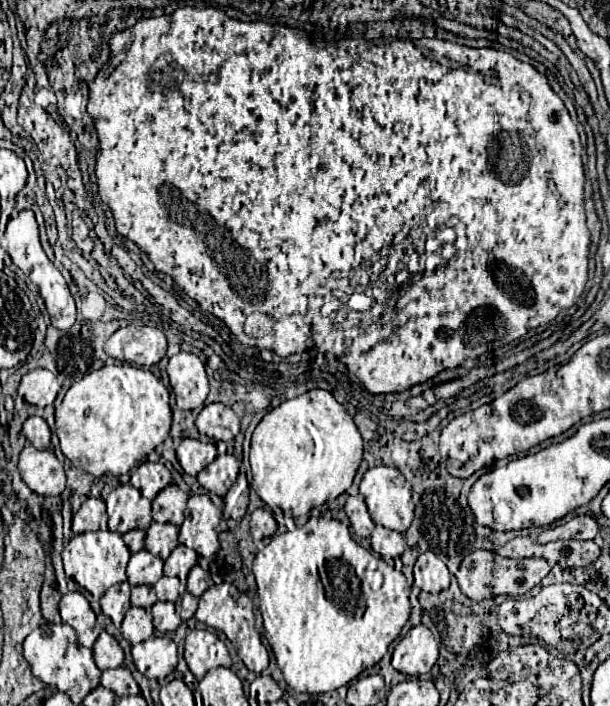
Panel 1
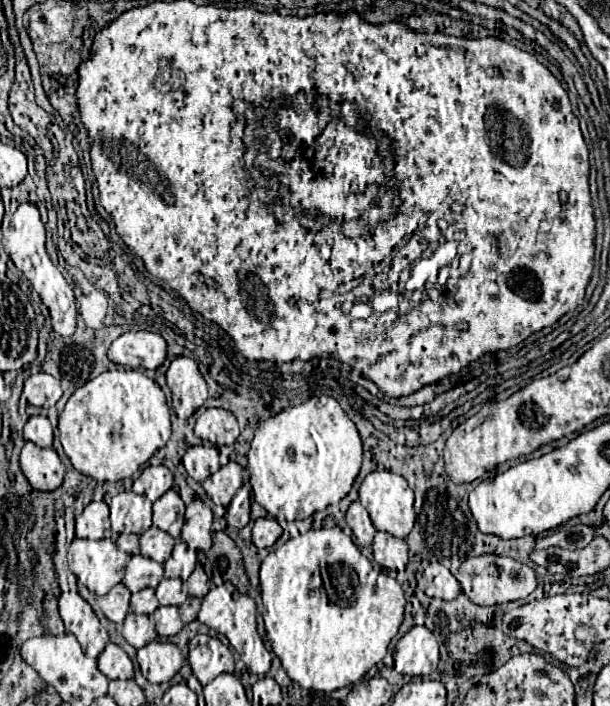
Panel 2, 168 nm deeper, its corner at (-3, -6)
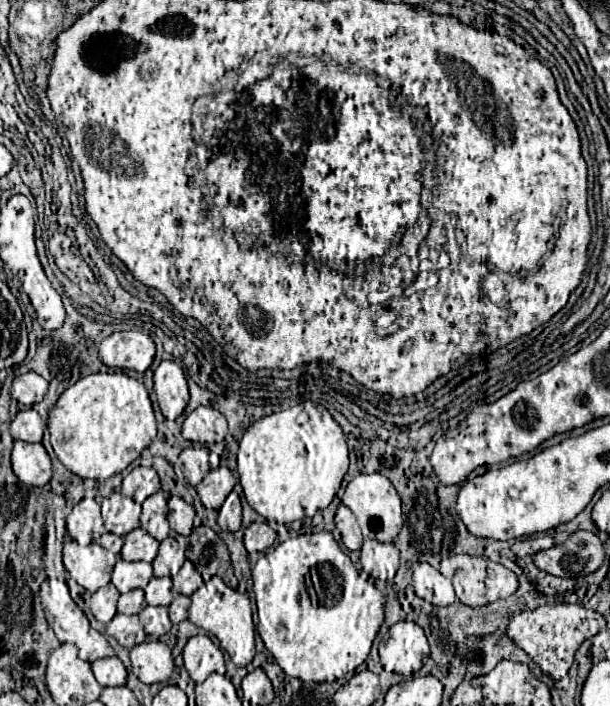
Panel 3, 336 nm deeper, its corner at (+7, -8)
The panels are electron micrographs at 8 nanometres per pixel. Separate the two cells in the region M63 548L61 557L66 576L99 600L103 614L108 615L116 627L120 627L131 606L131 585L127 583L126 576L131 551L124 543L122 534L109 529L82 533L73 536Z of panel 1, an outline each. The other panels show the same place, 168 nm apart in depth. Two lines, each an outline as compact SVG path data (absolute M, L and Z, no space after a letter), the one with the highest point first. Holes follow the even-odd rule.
M109 529L82 533L73 536L63 548L61 557L66 576L76 581L79 587L89 591L94 599L100 600L110 587L127 581L126 569L131 551L124 543L121 533Z
M124 581L113 585L100 598L100 606L104 615L108 615L112 619L112 623L116 627L120 627L128 609L131 606L131 585Z

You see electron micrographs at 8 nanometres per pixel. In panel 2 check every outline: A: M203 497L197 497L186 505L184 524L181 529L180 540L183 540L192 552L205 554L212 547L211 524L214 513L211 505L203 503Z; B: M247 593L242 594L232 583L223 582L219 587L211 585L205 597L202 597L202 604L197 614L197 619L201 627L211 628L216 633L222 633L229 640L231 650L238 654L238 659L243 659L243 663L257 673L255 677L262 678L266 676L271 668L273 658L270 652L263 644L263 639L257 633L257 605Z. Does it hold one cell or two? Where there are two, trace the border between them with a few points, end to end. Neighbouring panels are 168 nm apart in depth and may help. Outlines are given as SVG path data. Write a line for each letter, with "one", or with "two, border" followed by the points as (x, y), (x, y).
A: one
B: one

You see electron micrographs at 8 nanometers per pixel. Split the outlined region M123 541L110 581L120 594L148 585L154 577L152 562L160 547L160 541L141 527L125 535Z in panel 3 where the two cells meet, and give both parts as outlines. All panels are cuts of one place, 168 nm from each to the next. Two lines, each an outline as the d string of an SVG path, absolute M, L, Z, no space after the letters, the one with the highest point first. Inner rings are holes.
M141 527L133 529L131 533L125 535L123 541L119 557L130 562L145 561L152 564L160 547L160 541L157 541Z
M119 557L114 565L110 582L120 594L125 594L133 589L144 589L153 577L152 564L145 561L124 561Z

